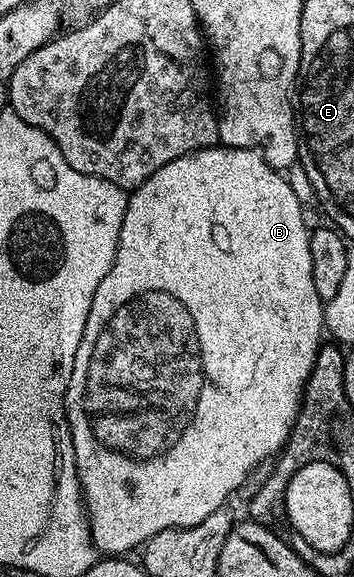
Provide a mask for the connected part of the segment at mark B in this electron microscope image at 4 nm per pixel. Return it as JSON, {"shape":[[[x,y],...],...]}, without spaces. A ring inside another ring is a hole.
{"shape":[[[221,144],[164,164],[164,168],[152,172],[152,176],[144,180],[144,184],[135,186],[129,195],[114,263],[108,276],[100,280],[96,296],[92,296],[84,336],[80,348],[76,348],[72,380],[68,380],[66,389],[66,422],[70,425],[78,485],[82,488],[90,541],[95,551],[106,556],[126,556],[131,553],[129,550],[145,547],[150,538],[160,532],[183,530],[208,520],[208,516],[223,509],[222,505],[245,484],[246,477],[265,458],[273,459],[286,445],[298,409],[302,407],[306,381],[324,342],[324,303],[316,292],[316,284],[312,284],[310,230],[302,213],[303,204],[296,200],[289,181],[267,164],[261,152]]]}

